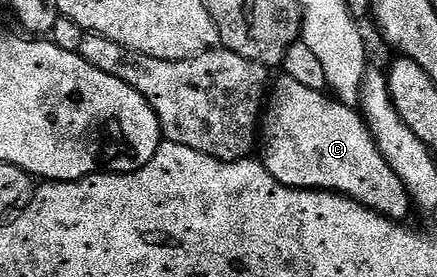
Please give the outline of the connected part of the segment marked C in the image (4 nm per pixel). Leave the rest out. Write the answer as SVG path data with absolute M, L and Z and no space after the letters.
M280 77L277 83L275 80L262 115L262 151L263 147L264 168L282 185L305 191L335 191L393 221L407 220L407 215L414 211L412 196L388 163L387 154L364 122L363 114L340 103L331 94L306 89L306 85L298 85L298 81L287 77Z

